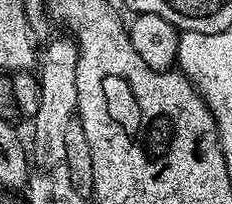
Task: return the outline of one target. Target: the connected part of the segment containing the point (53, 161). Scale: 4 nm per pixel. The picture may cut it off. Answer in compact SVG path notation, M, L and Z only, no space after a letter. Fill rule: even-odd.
M74 40L51 41L42 46L41 56L37 61L39 78L39 106L33 118L35 138L29 141L29 149L35 161L44 170L53 169L65 162L65 127L69 127L69 119L77 116L77 59L79 47Z

